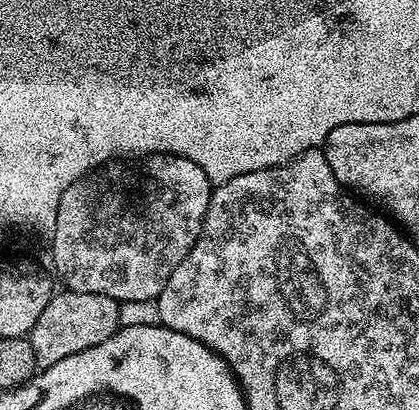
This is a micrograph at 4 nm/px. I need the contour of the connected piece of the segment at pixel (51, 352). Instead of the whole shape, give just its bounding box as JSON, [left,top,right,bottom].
[29,290,121,366]

